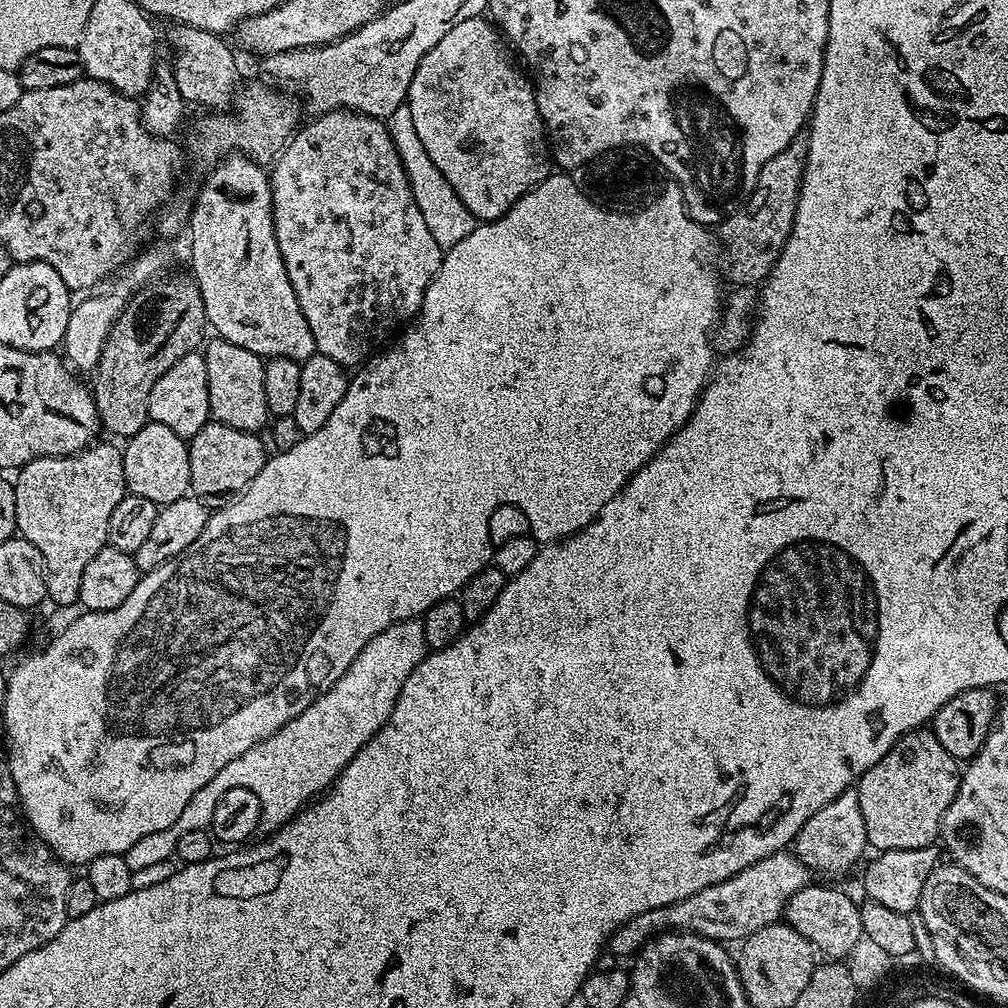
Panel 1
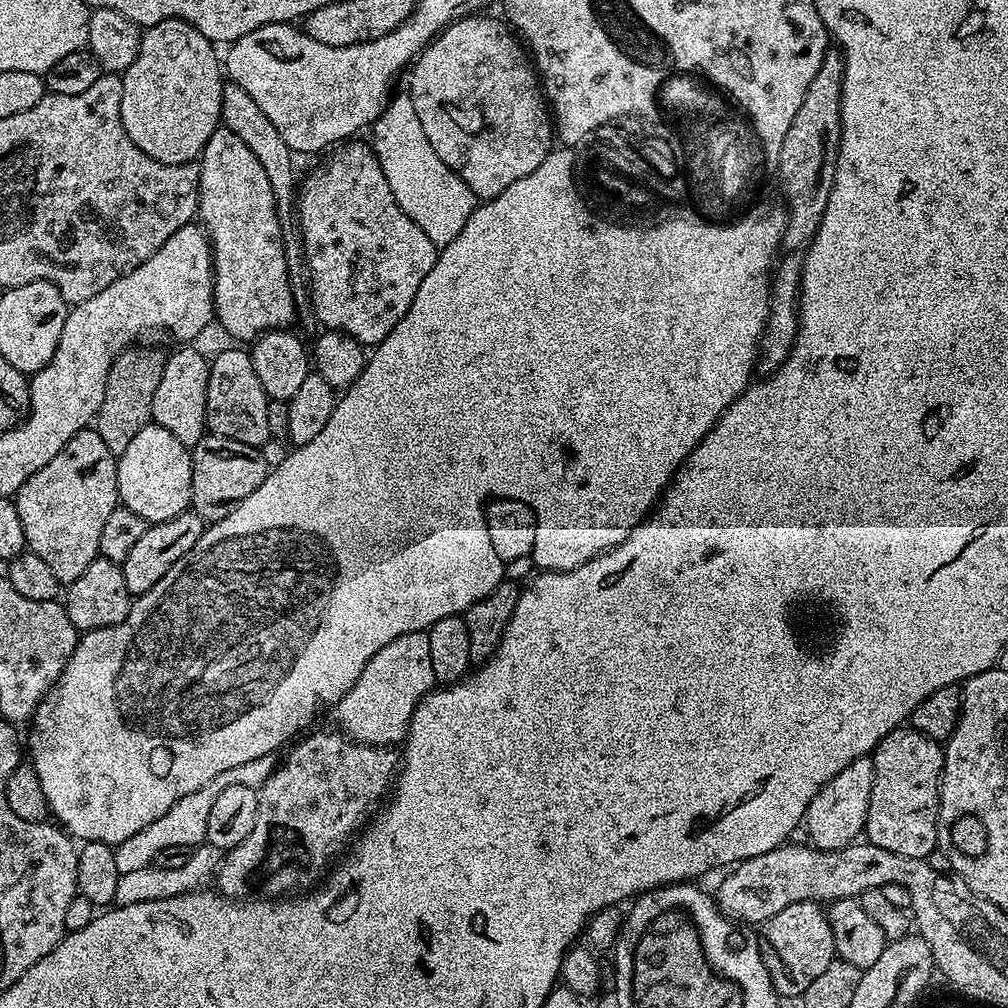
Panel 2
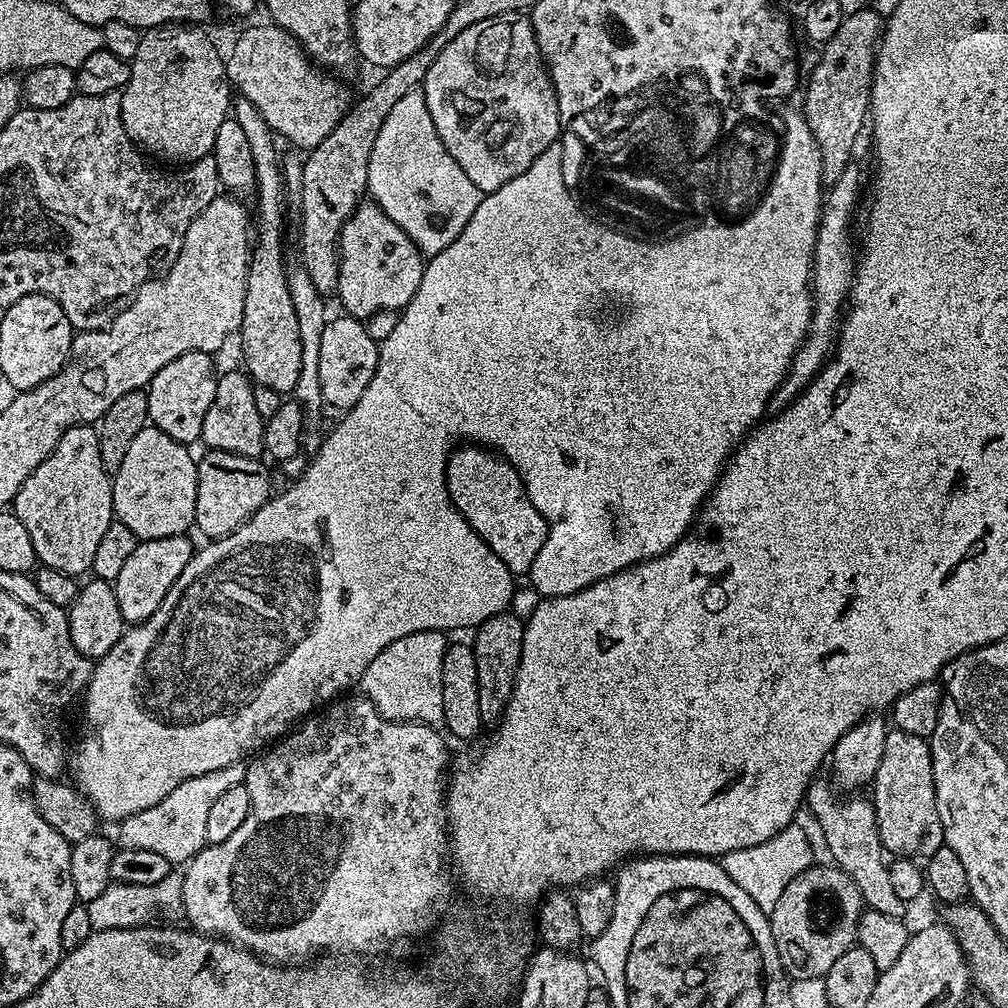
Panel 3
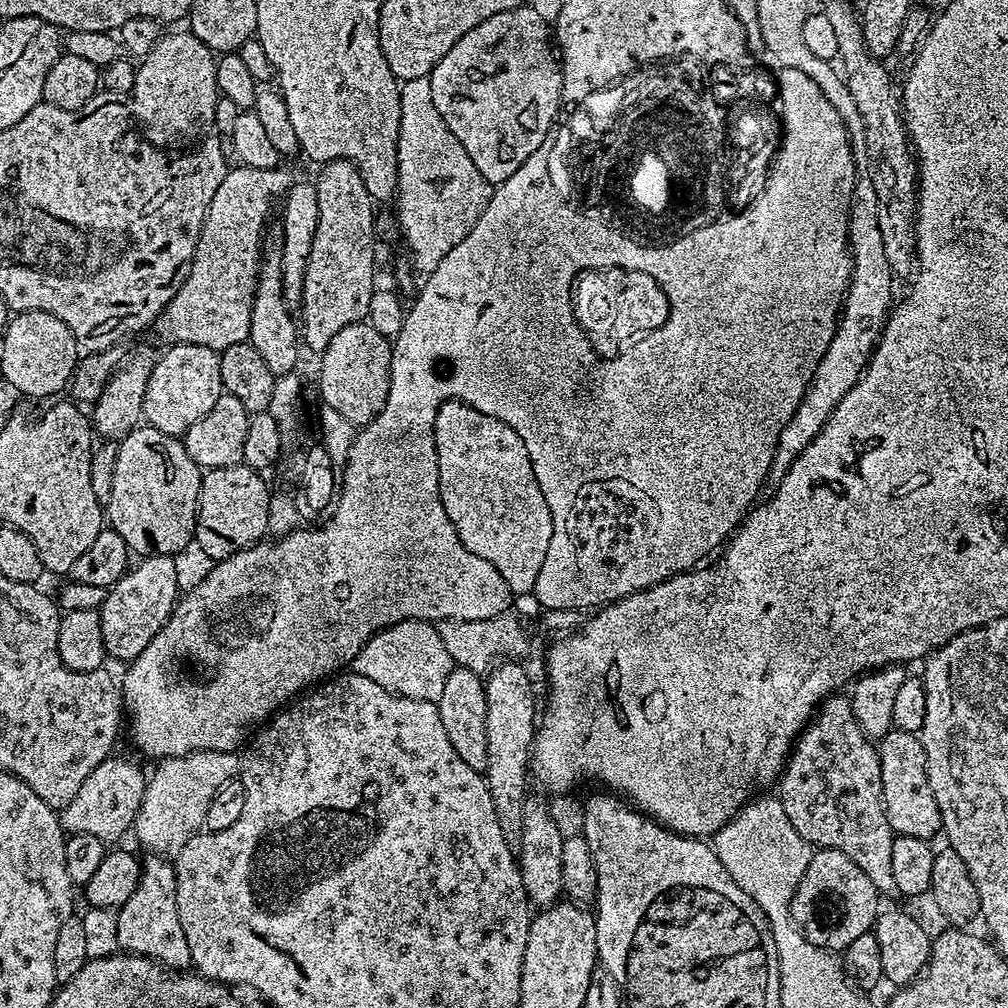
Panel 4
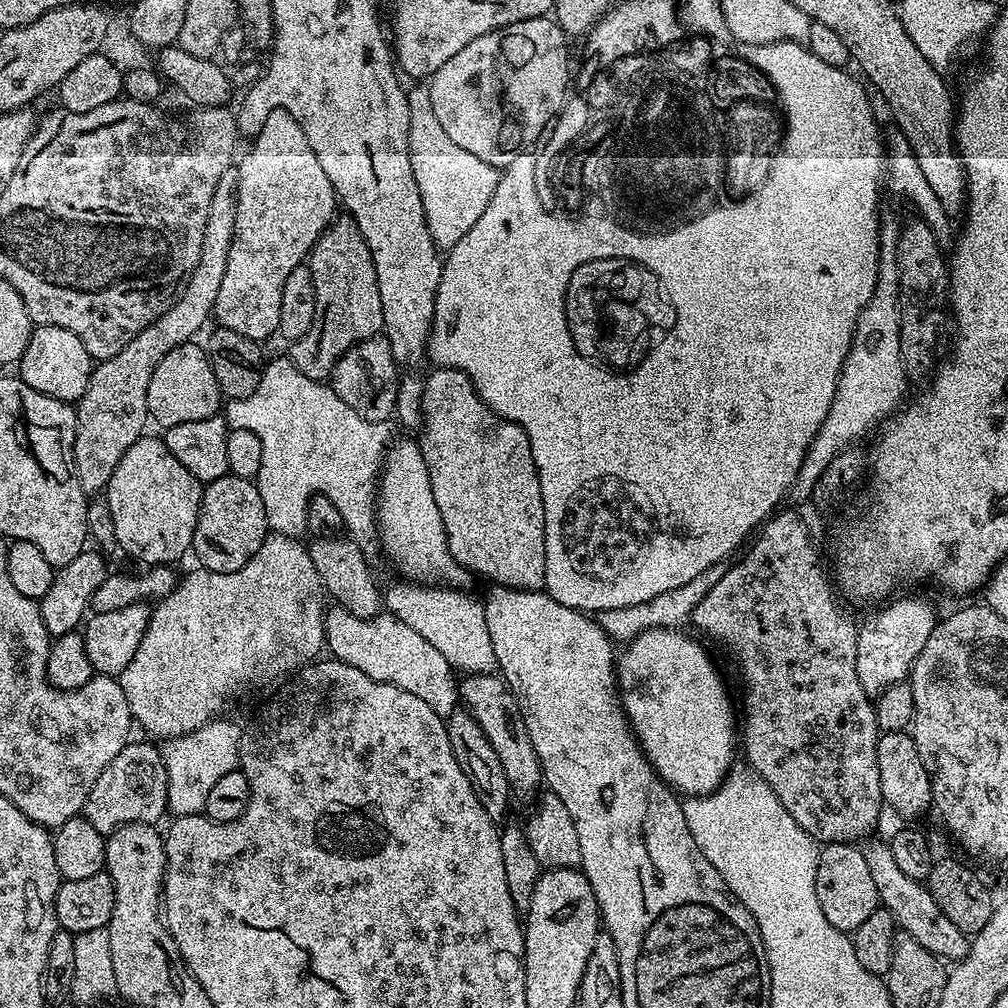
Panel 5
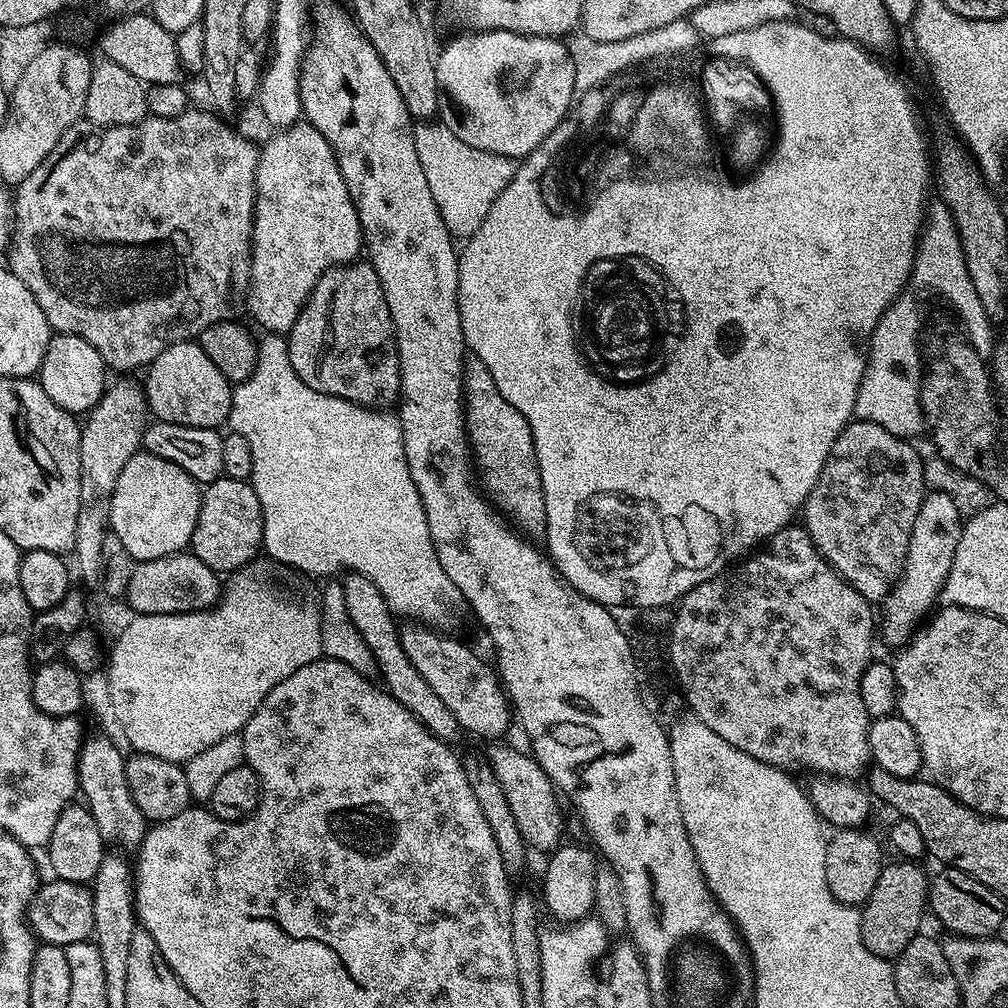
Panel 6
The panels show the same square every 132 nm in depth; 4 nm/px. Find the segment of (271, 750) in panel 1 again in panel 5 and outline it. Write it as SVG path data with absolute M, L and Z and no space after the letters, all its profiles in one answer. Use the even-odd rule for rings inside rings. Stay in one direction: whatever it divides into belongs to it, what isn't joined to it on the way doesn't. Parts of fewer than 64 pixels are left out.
M332 606L324 613L324 639L327 651L335 659L354 666L354 670L362 670L362 674L378 682L386 682L402 690L410 690L410 694L422 698L422 702L426 702L426 706L430 706L434 714L447 718L457 711L458 676L452 664L446 662L446 657L432 643L426 642L422 634L418 634L411 626L406 626L406 622L402 622L398 617L381 614L363 620L347 612L345 608ZM217 718L190 734L165 739L159 745L168 779L168 812L173 817L199 817L206 806L206 797L210 795L210 789L223 776L240 768L242 728L234 721L224 719Z

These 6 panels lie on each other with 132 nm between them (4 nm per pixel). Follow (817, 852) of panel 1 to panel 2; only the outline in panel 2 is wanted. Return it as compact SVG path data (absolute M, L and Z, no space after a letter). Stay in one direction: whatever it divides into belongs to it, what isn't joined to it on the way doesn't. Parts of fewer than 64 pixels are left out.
M871 755L858 758L850 762L850 766L838 770L838 774L834 774L834 778L830 778L830 782L826 782L818 790L818 794L814 794L808 813L803 818L802 824L805 829L808 827L807 839L811 847L829 852L853 843L864 831L864 823L870 810L870 790L873 786L874 766Z

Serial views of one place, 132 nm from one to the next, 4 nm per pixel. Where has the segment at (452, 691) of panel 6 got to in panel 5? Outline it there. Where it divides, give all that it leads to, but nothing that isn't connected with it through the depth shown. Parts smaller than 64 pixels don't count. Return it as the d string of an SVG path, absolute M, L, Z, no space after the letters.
M493 673L465 675L459 681L458 696L467 711L482 727L482 732L489 739L490 746L493 746L494 752L498 754L509 787L515 793L517 791L524 796L532 793L538 786L541 787L543 772L534 752L534 744L526 731L526 722L522 719L518 702L503 679Z

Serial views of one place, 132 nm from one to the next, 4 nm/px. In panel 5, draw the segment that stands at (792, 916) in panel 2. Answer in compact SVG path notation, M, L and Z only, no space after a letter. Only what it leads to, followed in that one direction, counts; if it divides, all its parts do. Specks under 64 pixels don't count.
M855 843L824 844L818 858L818 874L816 875L818 890L818 906L822 906L822 914L826 914L826 922L840 932L849 934L856 932L874 910L881 907L878 890L874 887L874 877L870 875L870 866L866 866L863 851Z

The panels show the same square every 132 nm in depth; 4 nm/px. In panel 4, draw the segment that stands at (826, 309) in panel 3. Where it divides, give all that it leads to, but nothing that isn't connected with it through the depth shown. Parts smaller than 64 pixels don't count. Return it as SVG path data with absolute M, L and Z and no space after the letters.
M859 175L856 178L856 189L852 192L852 207L848 213L848 247L852 255L852 277L848 283L848 290L844 294L844 304L840 307L840 315L836 321L836 333L826 350L826 354L822 354L818 366L813 370L812 381L808 384L804 397L798 402L798 408L794 410L794 414L790 414L790 422L786 422L786 426L782 426L780 441L772 459L771 475L776 478L787 472L794 462L794 458L798 458L802 454L802 450L806 450L808 443L820 433L822 426L828 420L828 415L838 406L838 402L842 400L846 390L850 390L858 383L860 375L864 372L864 368L872 356L872 351L875 350L877 342L880 341L884 323L888 320L889 311L894 304L894 296L892 300L894 273L886 258L886 246L882 246L882 230L878 230L872 191L869 183L866 182L866 178Z

